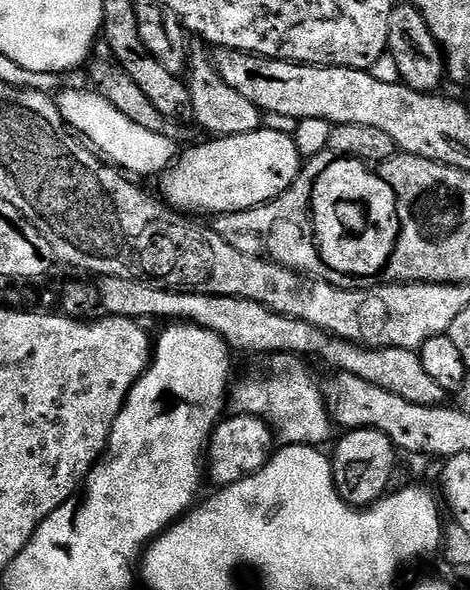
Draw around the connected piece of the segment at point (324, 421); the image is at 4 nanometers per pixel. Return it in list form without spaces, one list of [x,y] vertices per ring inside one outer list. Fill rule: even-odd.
[[[280,354],[273,359],[274,367],[263,378],[246,378],[228,394],[228,406],[235,415],[251,414],[263,418],[286,446],[321,447],[335,437],[335,423],[326,401],[323,383],[302,366],[303,359],[292,354]]]

